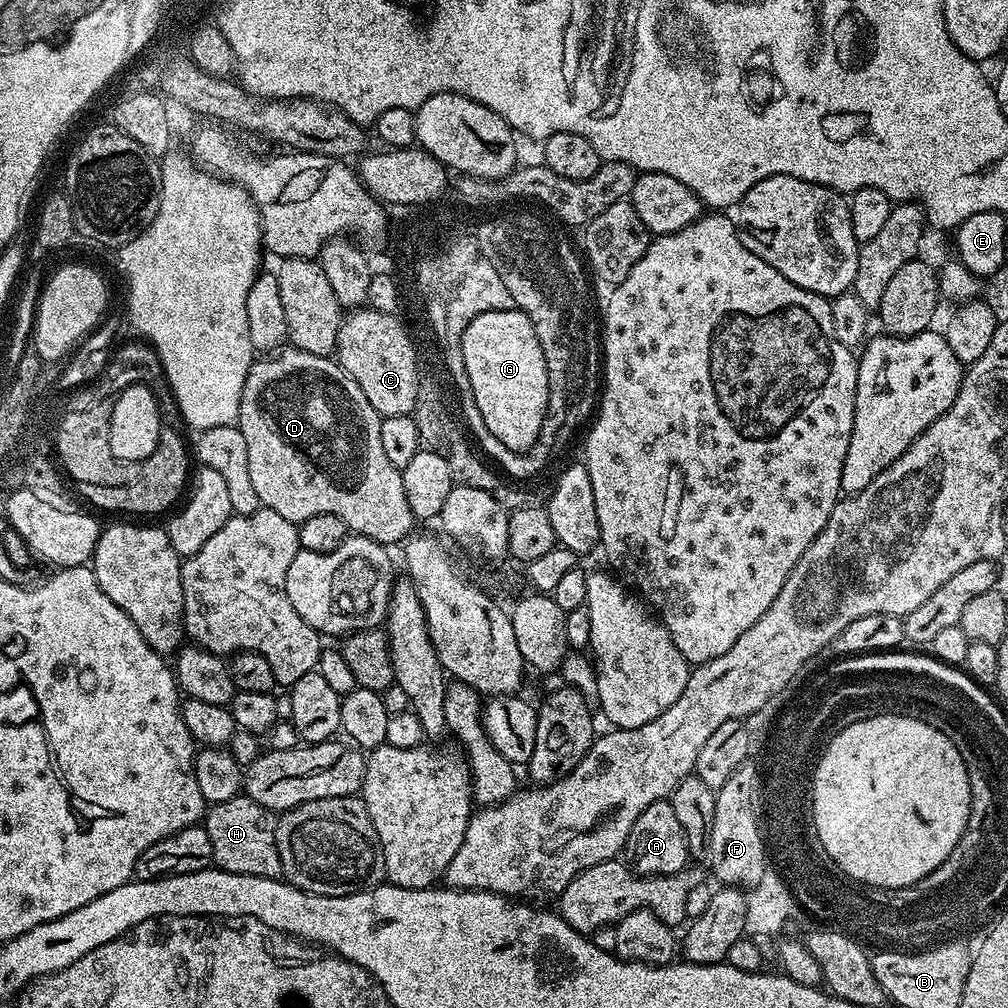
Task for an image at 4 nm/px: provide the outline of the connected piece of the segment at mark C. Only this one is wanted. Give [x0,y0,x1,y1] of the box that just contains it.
[334,306,417,416]

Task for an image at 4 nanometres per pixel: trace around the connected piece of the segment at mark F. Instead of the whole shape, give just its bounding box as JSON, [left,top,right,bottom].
[706,762,766,890]

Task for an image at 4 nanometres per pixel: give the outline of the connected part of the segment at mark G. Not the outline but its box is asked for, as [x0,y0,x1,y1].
[462,307,547,453]

